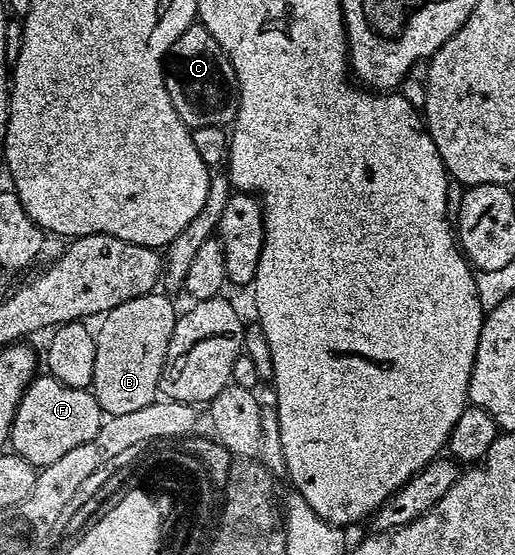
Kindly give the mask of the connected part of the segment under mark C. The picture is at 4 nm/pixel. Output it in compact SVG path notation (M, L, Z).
M195 24L172 44L166 63L166 87L172 96L172 108L191 131L209 126L229 127L238 114L238 77L212 32Z

